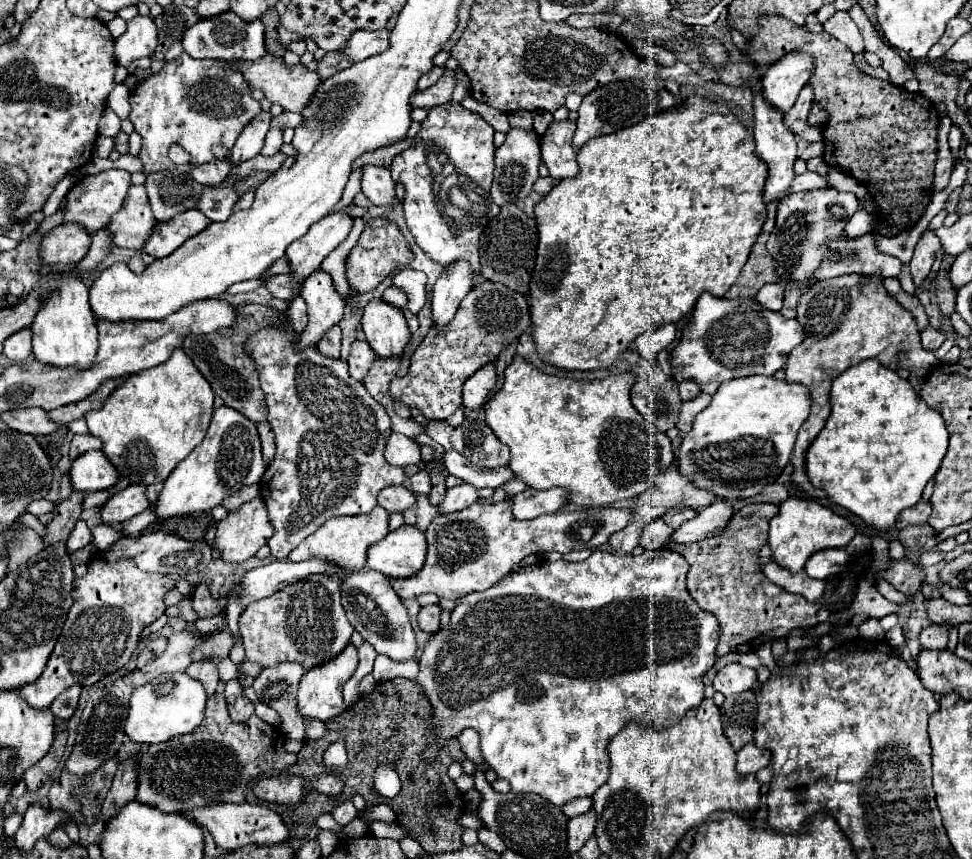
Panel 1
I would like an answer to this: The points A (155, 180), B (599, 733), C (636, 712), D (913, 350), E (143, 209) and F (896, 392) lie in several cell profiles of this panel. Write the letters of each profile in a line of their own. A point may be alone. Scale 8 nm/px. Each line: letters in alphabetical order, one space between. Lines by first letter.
A
B C
D
E
F

